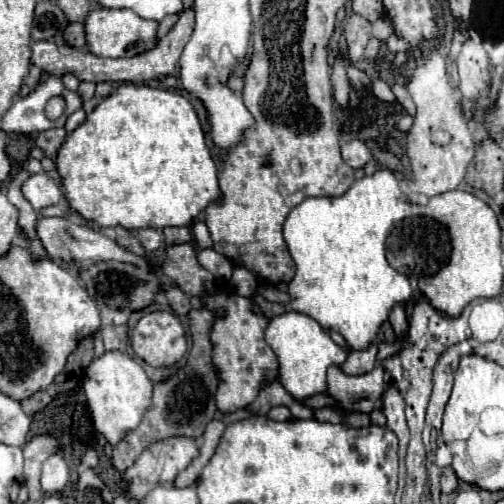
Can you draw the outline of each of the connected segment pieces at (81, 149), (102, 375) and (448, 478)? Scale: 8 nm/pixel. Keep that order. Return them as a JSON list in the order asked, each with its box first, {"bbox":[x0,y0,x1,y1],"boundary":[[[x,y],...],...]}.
[{"bbox":[56,84,220,230],"boundary":[[[122,84],[112,96],[104,98],[58,148],[56,172],[62,176],[68,208],[102,230],[116,226],[126,230],[188,226],[200,210],[220,196],[216,166],[190,102],[178,92],[150,86]]]},{"bbox":[84,352,152,446],"boundary":[[[104,352],[86,368],[84,394],[96,430],[114,446],[122,436],[126,436],[126,432],[138,428],[142,416],[150,410],[152,380],[134,358],[120,352]]]},{"bbox":[440,466,458,492],"boundary":[[[450,466],[442,468],[440,486],[442,486],[442,492],[454,492],[458,488],[458,476],[456,476],[456,472]]]}]

